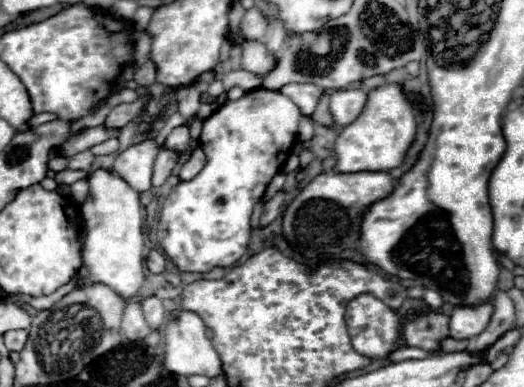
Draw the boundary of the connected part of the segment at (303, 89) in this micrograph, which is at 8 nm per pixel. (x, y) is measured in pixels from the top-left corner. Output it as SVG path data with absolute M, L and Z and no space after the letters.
M287 84L287 86L283 86L281 92L285 96L289 96L305 116L313 114L319 98L323 96L323 90L315 84Z

